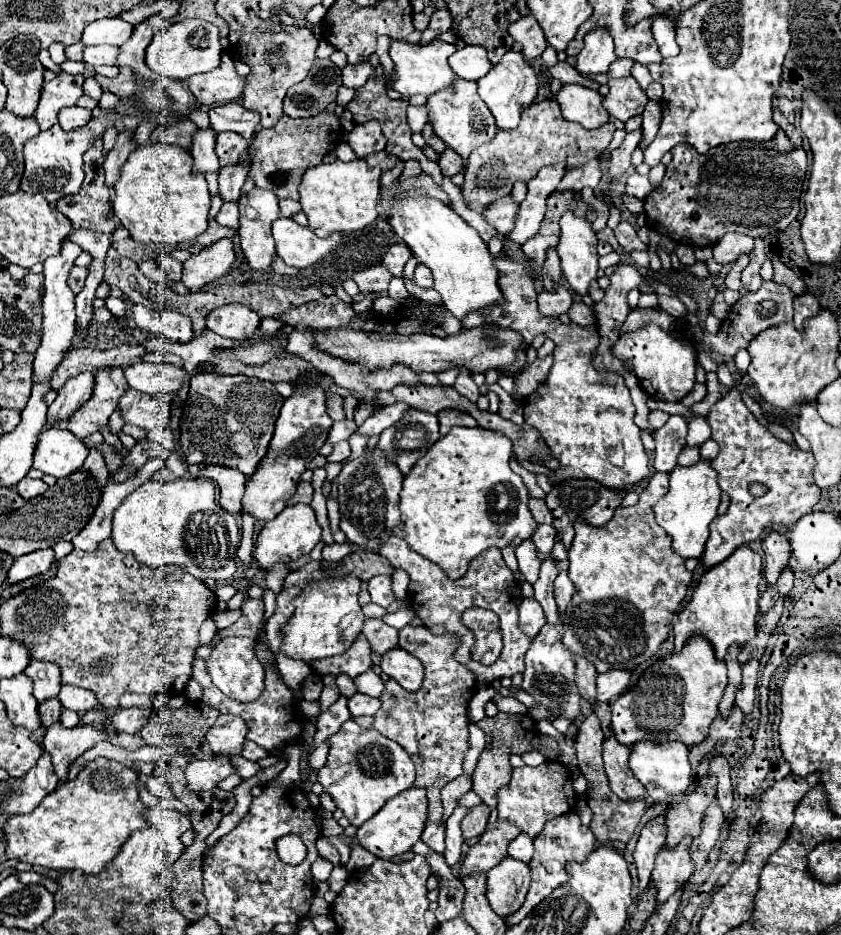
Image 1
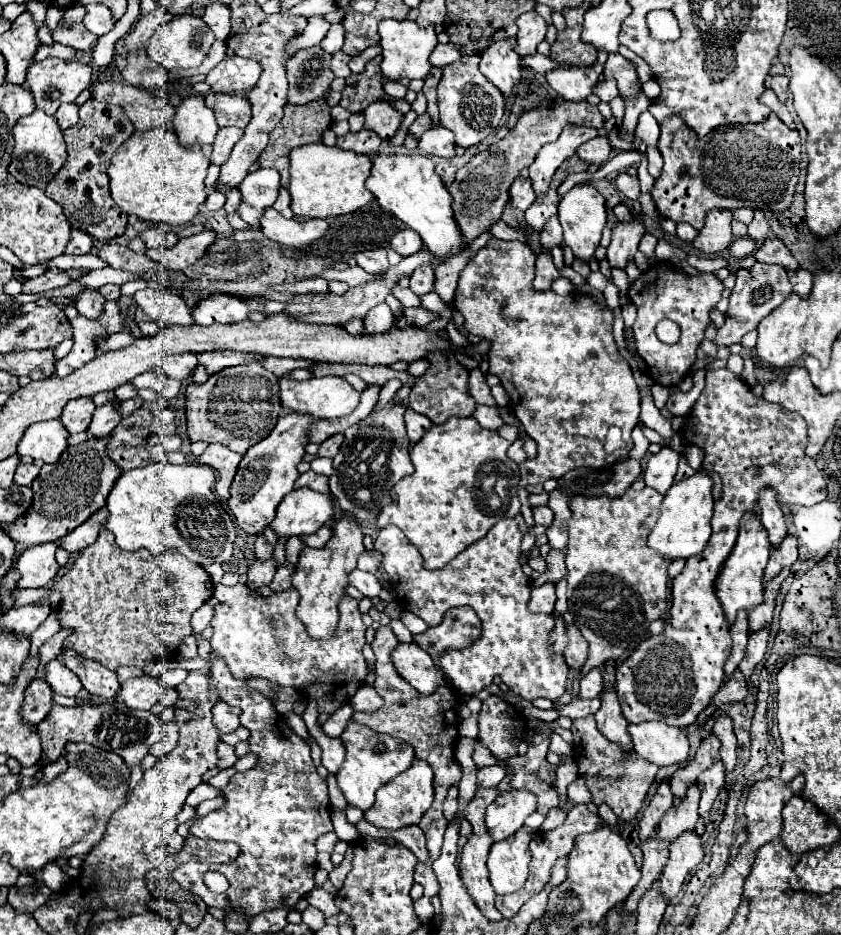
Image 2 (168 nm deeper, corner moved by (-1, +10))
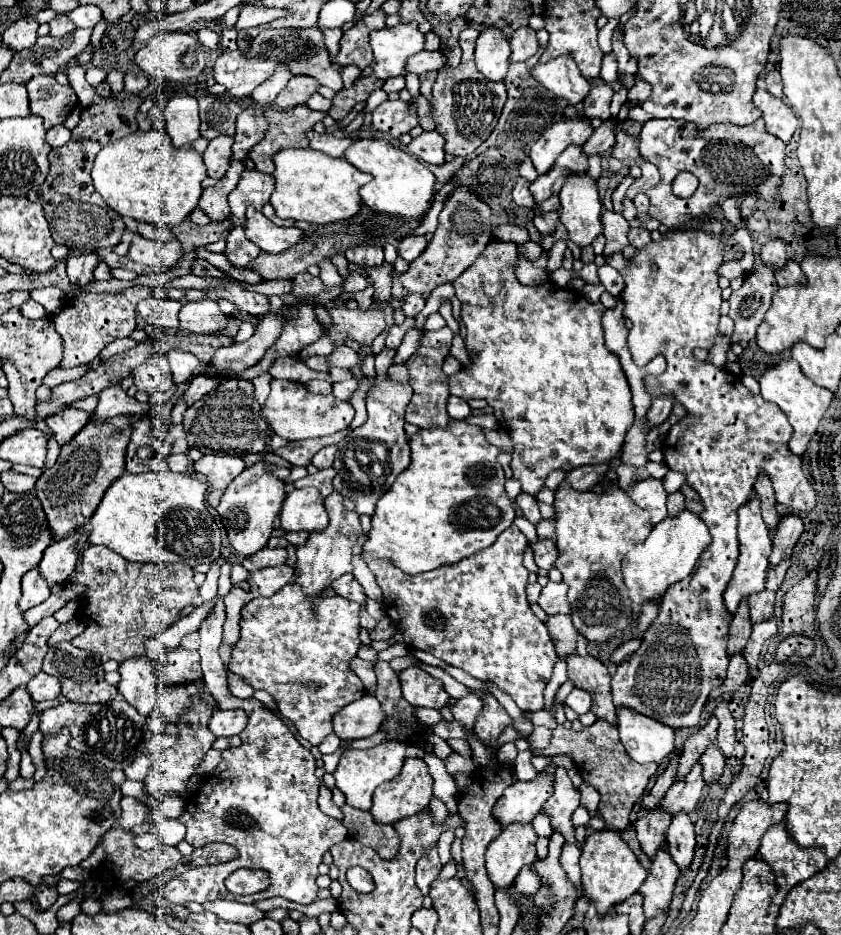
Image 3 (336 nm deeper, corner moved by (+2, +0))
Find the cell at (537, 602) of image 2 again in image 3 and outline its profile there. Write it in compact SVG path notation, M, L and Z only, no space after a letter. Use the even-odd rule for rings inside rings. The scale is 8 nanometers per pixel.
M548 581L548 585L540 593L538 605L548 615L570 613L570 605L568 605L568 599L566 599L566 591L568 591L568 587L564 583L552 583L552 581Z

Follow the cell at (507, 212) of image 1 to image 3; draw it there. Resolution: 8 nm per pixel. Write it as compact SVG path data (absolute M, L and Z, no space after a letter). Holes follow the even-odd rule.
M518 179L516 185L514 185L514 191L512 191L512 197L514 197L514 203L524 207L524 209L534 209L534 199L528 191L528 181L526 179Z

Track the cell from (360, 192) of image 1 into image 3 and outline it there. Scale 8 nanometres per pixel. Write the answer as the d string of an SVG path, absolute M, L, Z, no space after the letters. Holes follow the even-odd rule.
M282 149L274 155L274 165L276 189L270 197L270 203L276 209L278 217L308 221L316 225L354 217L362 205L358 189L372 179L368 173L358 171L346 159L334 159L314 149Z

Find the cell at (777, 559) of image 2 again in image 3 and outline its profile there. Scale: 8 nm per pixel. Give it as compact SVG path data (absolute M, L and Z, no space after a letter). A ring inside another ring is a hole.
M786 515L780 519L780 525L772 537L772 555L770 555L770 567L776 567L780 561L790 559L794 545L798 543L804 527L798 515Z

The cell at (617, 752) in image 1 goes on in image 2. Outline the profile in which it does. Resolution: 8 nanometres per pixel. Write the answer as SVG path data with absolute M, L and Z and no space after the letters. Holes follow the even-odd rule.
M605 687L599 699L601 699L601 709L595 713L599 731L609 741L615 741L623 749L629 749L631 747L631 737L627 733L627 725L629 723L627 723L627 719L621 713L621 705L617 701L615 689L613 687Z

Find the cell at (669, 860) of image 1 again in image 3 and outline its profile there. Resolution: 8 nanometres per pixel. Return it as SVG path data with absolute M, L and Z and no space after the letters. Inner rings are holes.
M696 763L692 773L688 773L688 777L684 777L684 781L678 781L678 783L672 785L672 789L668 789L660 807L670 815L676 815L680 811L692 813L698 799L700 799L702 787L704 787L700 773L702 773L702 765Z

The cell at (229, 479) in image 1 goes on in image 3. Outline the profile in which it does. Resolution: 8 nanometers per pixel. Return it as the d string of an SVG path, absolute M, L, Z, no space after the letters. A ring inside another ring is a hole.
M204 455L194 463L194 469L202 473L208 481L210 495L208 503L210 507L216 507L224 489L230 485L230 481L244 471L242 457L220 457L220 455Z

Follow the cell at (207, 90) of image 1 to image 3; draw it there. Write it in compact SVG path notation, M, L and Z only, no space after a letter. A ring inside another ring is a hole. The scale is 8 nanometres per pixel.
M264 29L260 31L260 35L256 37L256 41L252 41L252 49L248 51L248 57L244 57L240 51L228 53L228 55L220 55L214 63L214 79L216 83L224 85L226 91L232 97L248 97L260 83L264 83L276 69L276 65L286 59L290 65L290 71L294 75L310 75L316 77L322 85L340 91L342 89L342 73L338 69L334 69L328 51L324 45L308 45L308 39L324 39L324 35L316 29L292 29L292 31L284 31L284 29Z

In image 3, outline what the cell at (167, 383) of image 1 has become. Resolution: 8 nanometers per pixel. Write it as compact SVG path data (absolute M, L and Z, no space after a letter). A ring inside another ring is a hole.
M172 351L172 353L168 353L168 361L170 361L170 369L172 369L176 385L186 383L200 369L200 361L196 357L192 357L192 353Z

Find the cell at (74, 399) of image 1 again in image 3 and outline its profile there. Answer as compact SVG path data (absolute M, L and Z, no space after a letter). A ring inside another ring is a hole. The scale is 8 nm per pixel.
M134 287L126 289L116 295L96 295L88 293L80 297L76 303L66 303L66 307L60 311L60 315L54 317L56 331L64 339L64 361L60 363L62 369L72 369L78 365L90 363L108 343L120 337L130 337L130 333L136 329L136 301L150 297L152 291L146 287Z

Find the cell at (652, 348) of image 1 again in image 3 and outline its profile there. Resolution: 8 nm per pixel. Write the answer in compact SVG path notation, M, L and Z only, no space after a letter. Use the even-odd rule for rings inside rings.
M712 221L702 229L682 229L682 231L668 233L662 237L660 243L652 241L644 249L638 249L636 257L630 259L630 269L622 271L622 277L626 283L622 291L624 317L632 321L632 329L628 335L628 347L630 347L632 359L638 367L644 367L656 355L662 353L668 363L666 373L646 375L648 391L652 393L652 397L674 393L676 401L682 403L686 409L686 417L682 417L676 425L672 425L672 429L668 431L668 437L664 439L664 445L662 445L664 463L672 471L680 469L688 475L686 483L692 485L702 497L704 511L700 517L706 521L712 535L712 543L700 555L702 565L694 569L690 579L678 581L666 591L662 599L662 609L654 619L654 623L644 633L640 649L632 653L630 659L622 661L618 665L616 675L612 677L612 697L618 709L620 707L634 709L672 729L698 725L702 707L710 691L716 689L726 677L726 667L728 667L726 641L728 641L728 627L730 627L732 615L724 607L722 593L732 577L736 559L738 559L736 511L752 497L756 477L760 475L760 471L770 473L770 481L776 489L776 497L780 499L782 505L786 505L794 513L812 511L818 503L818 495L802 471L802 459L788 449L788 441L792 439L792 425L788 423L784 413L776 405L766 403L760 395L752 395L742 385L742 381L736 379L732 373L726 373L724 369L716 369L708 363L700 363L692 357L694 347L712 347L718 335L722 297L720 297L716 269L722 265L722 249L726 245L724 231L726 231L724 223Z

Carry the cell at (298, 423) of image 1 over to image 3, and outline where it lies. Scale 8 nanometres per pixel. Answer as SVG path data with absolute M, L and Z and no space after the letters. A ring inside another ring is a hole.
M258 461L252 467L246 467L224 491L220 505L216 511L222 517L222 523L228 533L230 545L240 553L240 555L252 555L260 549L266 547L272 529L274 529L274 519L278 517L282 503L286 499L286 483L278 477L272 475L270 471L272 463L268 461Z

